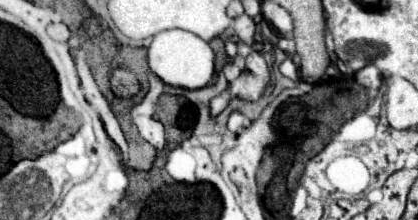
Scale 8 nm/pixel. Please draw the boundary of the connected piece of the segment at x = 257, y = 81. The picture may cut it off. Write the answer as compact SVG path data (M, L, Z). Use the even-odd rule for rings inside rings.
M253 51L247 55L247 69L249 73L239 75L235 81L229 83L227 91L211 101L211 115L219 115L233 97L257 101L263 95L263 89L269 83L269 69L261 51Z

